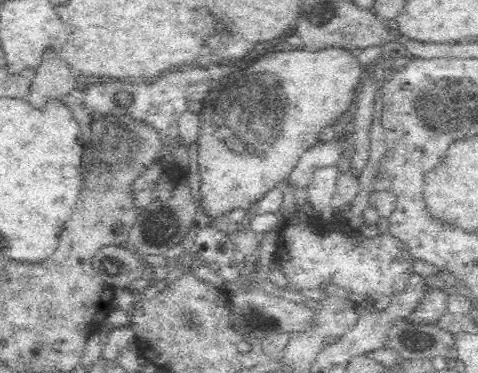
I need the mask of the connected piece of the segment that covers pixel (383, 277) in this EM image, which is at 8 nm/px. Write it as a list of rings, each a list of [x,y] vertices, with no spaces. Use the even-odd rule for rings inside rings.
[[[297,218],[290,227],[283,231],[278,241],[276,261],[280,266],[290,271],[288,287],[293,291],[300,288],[320,289],[327,282],[336,283],[345,289],[368,294],[376,291],[378,294],[394,295],[404,290],[405,282],[412,274],[412,255],[396,242],[392,236],[384,232],[374,239],[366,239],[349,226],[338,233],[322,232],[326,236],[317,237],[318,231]]]

